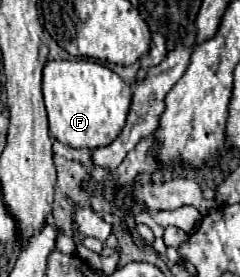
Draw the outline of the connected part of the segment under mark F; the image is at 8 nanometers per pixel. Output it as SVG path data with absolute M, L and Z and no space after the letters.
M51 60L43 70L43 96L49 116L49 132L65 146L71 148L99 148L111 144L121 128L131 104L131 88L109 68L91 60Z

